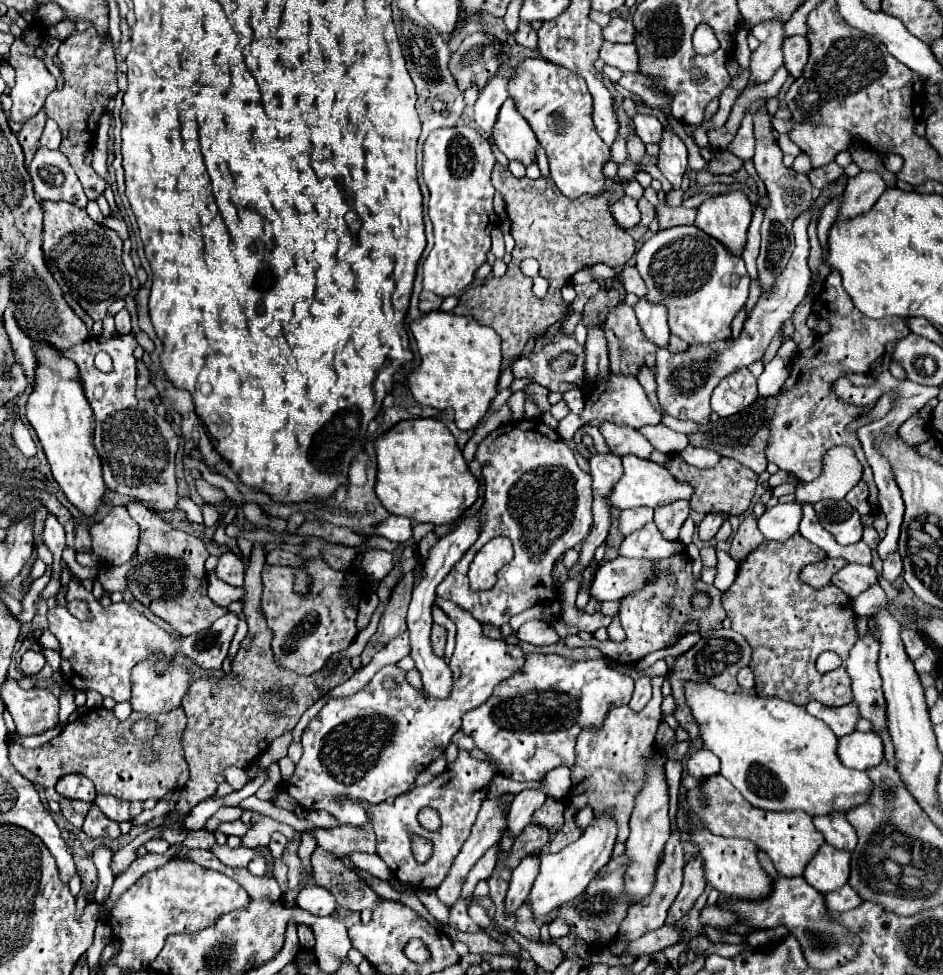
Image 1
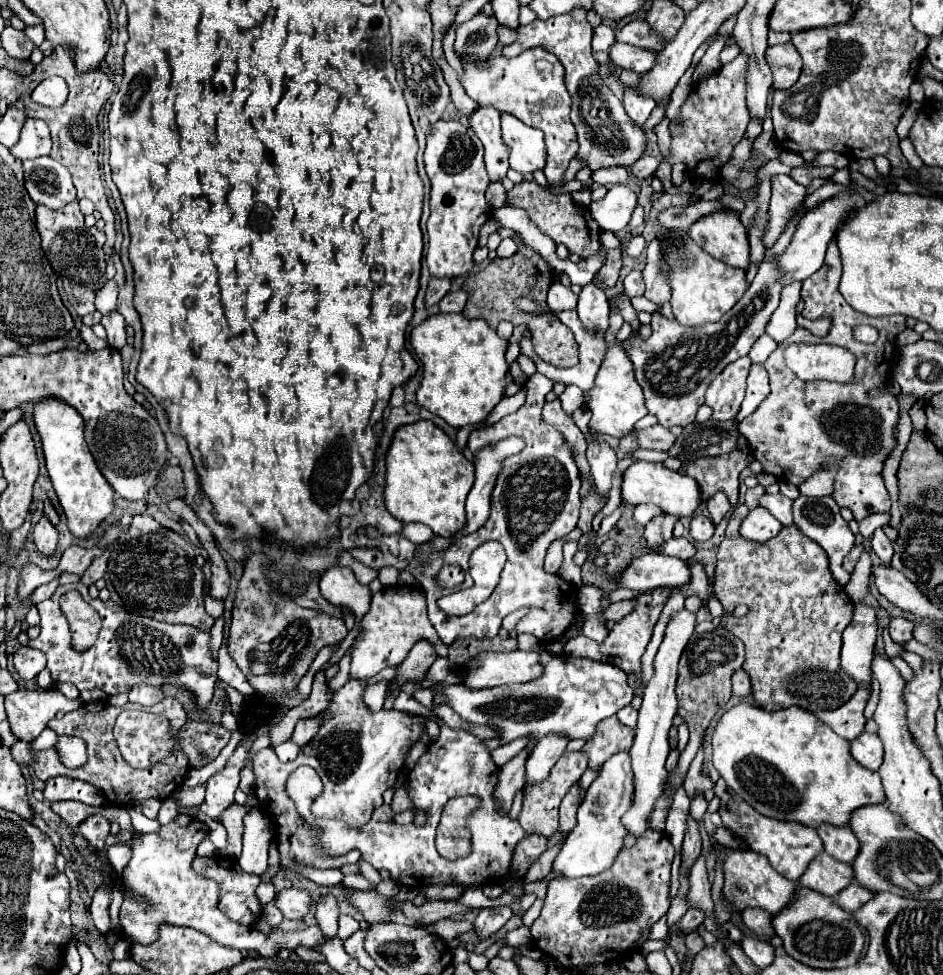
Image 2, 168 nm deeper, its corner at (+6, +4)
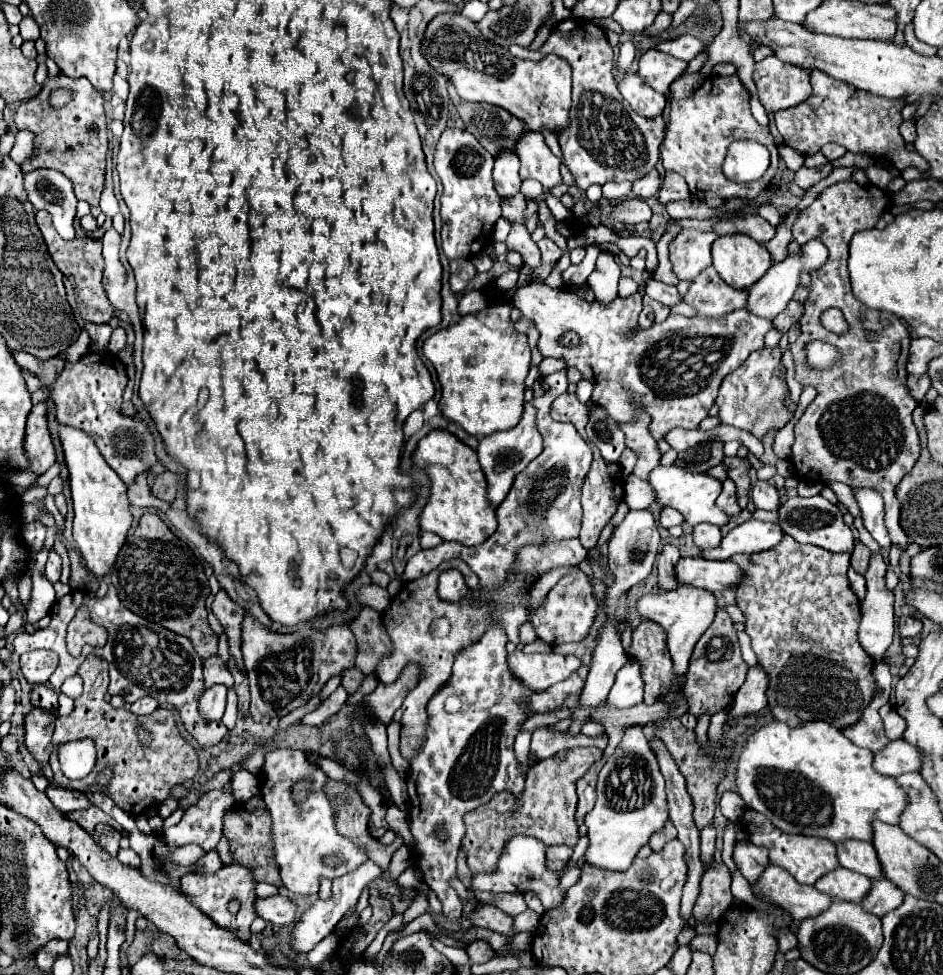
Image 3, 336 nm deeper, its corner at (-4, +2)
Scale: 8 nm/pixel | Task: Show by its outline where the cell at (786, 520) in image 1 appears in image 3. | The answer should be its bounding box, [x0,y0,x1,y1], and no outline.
[703,519,783,559]

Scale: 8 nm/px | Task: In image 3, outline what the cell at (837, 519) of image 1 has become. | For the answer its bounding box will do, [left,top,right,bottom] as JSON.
[779,495,855,553]

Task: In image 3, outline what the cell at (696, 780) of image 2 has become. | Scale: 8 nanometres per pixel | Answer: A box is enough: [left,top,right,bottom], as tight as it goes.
[729,665,767,717]

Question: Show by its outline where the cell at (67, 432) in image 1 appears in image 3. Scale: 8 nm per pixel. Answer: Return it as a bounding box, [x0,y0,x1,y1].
[59,425,133,577]

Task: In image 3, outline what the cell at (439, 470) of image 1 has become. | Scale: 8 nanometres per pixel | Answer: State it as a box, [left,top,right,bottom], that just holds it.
[415,431,497,545]

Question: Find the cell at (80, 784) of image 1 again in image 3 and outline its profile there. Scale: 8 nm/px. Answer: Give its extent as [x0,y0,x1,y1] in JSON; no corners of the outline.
[45,787,91,813]

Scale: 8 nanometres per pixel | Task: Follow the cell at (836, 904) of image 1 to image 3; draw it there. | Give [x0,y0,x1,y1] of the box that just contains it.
[861,879,905,917]

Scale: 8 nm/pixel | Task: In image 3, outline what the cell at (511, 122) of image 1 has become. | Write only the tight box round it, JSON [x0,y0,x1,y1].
[515,131,561,191]

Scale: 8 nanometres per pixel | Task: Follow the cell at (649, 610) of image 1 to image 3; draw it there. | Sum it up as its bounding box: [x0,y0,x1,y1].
[629,621,677,705]

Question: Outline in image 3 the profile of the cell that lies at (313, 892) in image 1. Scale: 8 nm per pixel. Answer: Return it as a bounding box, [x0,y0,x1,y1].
[255,895,297,925]

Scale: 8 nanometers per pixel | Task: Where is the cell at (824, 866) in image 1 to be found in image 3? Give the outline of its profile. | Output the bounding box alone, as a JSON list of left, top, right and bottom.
[815,867,871,903]

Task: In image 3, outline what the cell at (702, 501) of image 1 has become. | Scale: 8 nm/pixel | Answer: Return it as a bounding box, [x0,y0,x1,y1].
[723,457,751,509]

